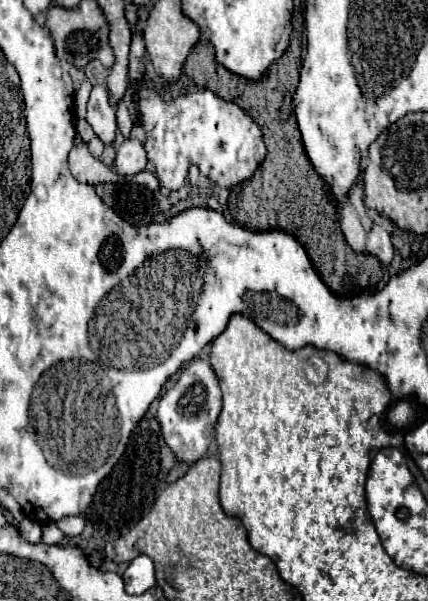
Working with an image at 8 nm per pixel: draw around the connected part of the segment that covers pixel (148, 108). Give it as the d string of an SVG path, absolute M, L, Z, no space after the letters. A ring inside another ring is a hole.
M142 82L142 126L148 134L144 144L148 162L152 162L160 184L168 190L182 188L190 164L196 164L200 172L220 188L232 188L248 180L262 162L266 148L262 142L260 126L236 104L214 96L210 90L200 90L164 102L148 90L148 82Z

